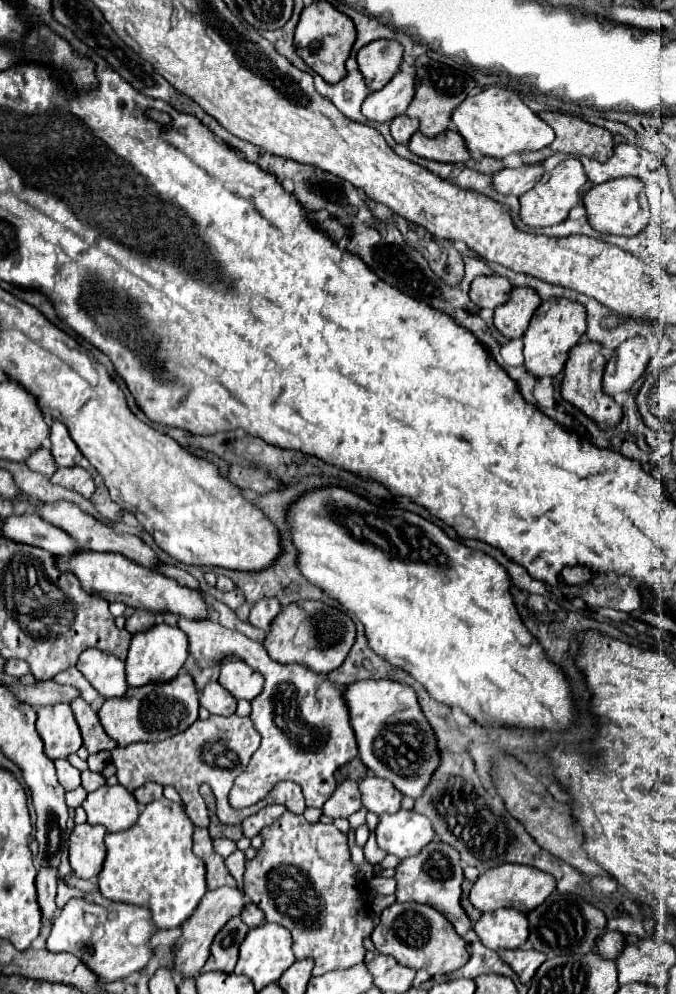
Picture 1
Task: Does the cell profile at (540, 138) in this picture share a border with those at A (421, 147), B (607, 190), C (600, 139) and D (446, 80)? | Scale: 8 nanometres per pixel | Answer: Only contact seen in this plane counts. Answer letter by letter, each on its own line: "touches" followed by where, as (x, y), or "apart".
A: touches (465, 141)
B: apart
C: touches (550, 143)
D: touches (455, 108)

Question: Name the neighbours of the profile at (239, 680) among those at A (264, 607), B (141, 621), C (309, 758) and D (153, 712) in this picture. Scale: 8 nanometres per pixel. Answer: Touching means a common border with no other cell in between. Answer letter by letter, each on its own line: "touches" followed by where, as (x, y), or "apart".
A: apart
B: apart
C: touches (252, 668)
D: apart

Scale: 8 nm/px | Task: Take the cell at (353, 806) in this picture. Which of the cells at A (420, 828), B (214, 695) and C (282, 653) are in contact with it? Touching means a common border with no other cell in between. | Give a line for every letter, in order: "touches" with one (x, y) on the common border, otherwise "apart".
A: apart
B: apart
C: apart

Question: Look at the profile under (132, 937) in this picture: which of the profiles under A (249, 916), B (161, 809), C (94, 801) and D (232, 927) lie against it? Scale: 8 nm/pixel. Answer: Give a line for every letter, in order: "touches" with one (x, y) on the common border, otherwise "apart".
A: apart
B: touches (140, 906)
C: apart
D: apart

